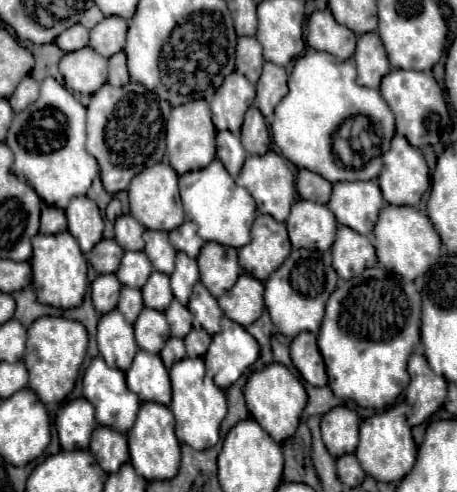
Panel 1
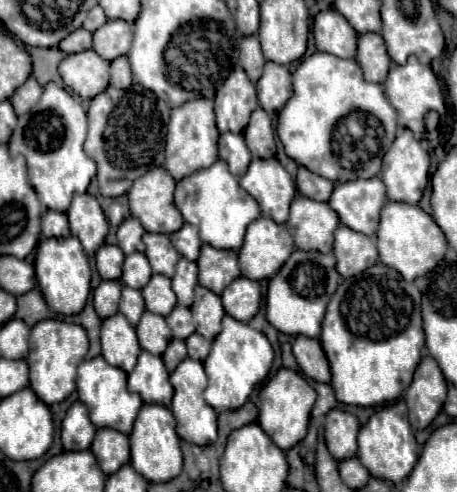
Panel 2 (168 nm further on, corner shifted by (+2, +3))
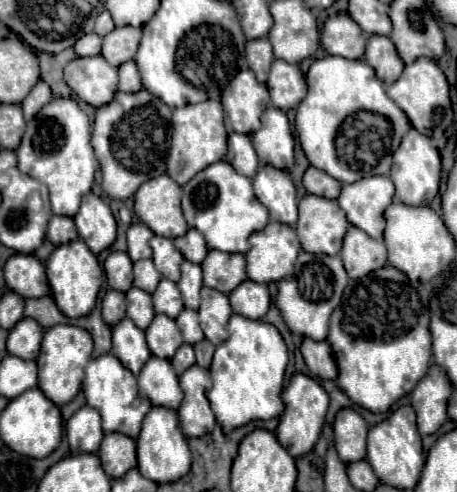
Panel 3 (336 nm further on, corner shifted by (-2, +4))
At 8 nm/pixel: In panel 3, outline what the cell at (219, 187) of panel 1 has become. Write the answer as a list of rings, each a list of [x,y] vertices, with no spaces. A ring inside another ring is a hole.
[[[226,161],[212,163],[204,171],[200,171],[192,181],[182,187],[182,191],[184,217],[192,229],[198,229],[206,237],[210,249],[244,255],[246,249],[250,249],[250,233],[264,229],[270,221],[266,207],[254,197],[252,179],[234,173],[232,165]]]

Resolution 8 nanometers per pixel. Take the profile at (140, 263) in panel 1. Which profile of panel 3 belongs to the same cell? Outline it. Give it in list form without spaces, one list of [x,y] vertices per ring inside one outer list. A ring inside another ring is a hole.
[[[142,259],[134,263],[134,287],[140,287],[148,293],[154,293],[154,289],[158,287],[158,281],[162,279],[162,275],[156,271],[154,263],[150,259]]]

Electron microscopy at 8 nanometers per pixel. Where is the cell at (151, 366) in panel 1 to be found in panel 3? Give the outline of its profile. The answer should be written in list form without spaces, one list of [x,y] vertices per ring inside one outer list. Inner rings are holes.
[[[150,357],[138,375],[138,391],[148,397],[152,405],[178,409],[182,403],[182,389],[168,359]]]

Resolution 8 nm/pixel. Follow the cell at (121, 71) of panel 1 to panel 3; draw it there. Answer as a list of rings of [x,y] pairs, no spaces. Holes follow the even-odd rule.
[[[126,61],[126,63],[122,63],[118,69],[120,69],[120,85],[118,85],[120,91],[134,93],[134,91],[142,89],[140,73],[138,73],[138,67],[136,67],[134,61]]]

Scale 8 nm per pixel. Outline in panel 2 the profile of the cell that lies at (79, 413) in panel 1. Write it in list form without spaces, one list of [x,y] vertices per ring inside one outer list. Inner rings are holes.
[[[80,400],[74,402],[62,420],[62,444],[64,450],[86,450],[94,438],[94,424],[90,422],[90,410]]]

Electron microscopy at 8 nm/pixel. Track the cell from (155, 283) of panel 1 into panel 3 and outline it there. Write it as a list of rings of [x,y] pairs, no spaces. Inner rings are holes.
[[[168,279],[160,281],[158,289],[152,293],[152,299],[154,299],[154,311],[164,313],[170,319],[176,319],[178,313],[184,309],[184,301],[178,291],[178,285]]]

